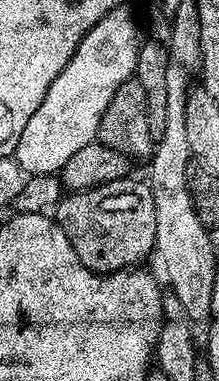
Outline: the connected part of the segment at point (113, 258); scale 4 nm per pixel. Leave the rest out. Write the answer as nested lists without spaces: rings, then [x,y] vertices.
[[[146,180],[110,181],[83,193],[68,192],[53,210],[55,222],[65,231],[77,259],[93,273],[112,274],[129,269],[152,256],[157,235],[157,211]]]

